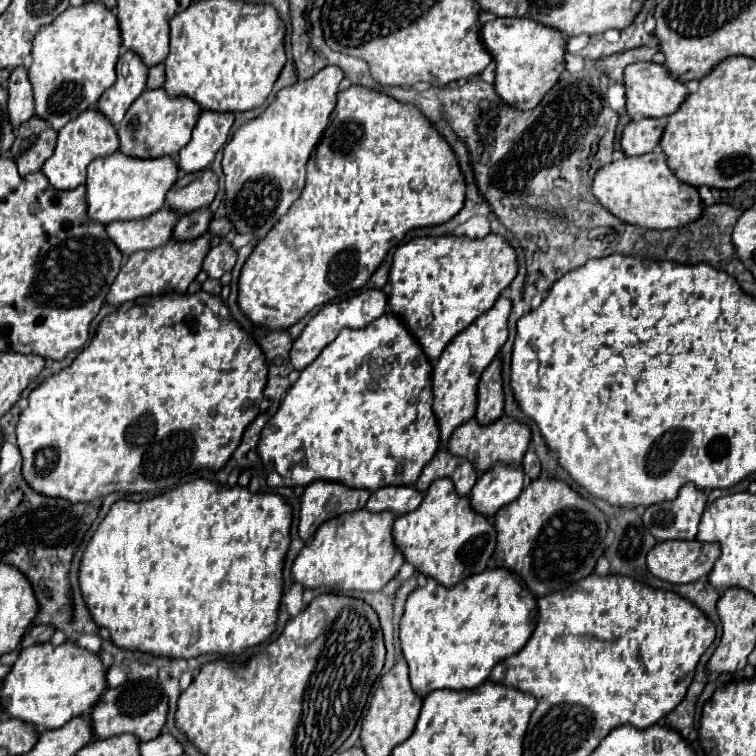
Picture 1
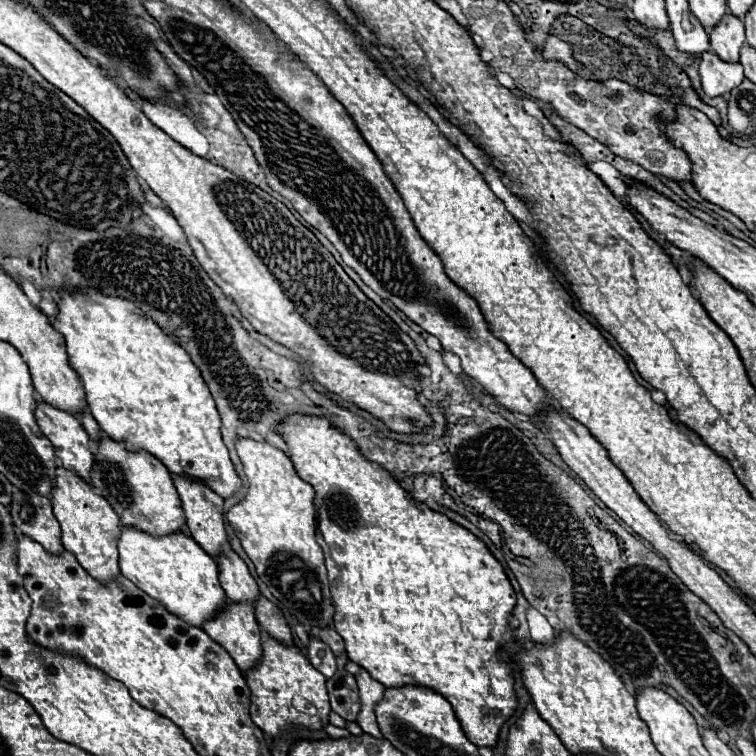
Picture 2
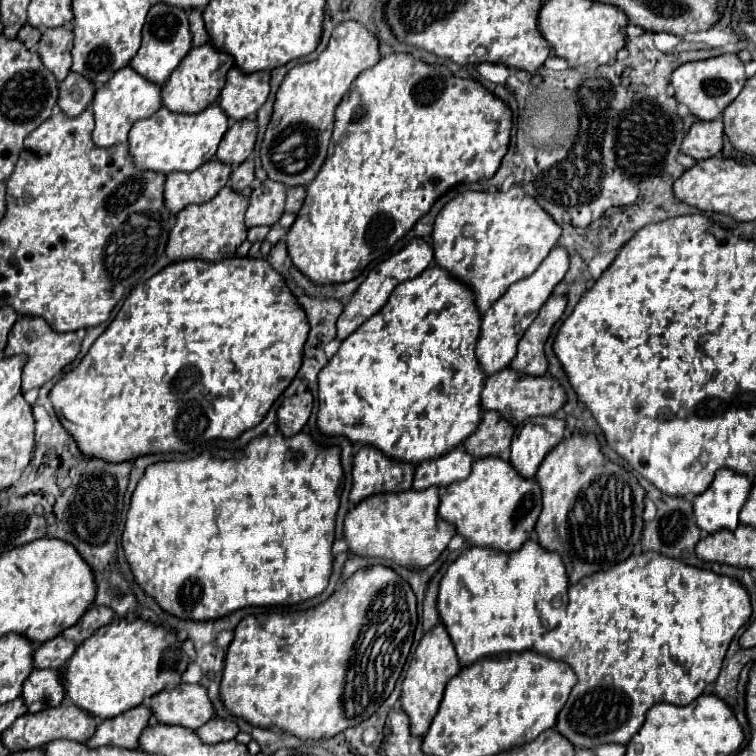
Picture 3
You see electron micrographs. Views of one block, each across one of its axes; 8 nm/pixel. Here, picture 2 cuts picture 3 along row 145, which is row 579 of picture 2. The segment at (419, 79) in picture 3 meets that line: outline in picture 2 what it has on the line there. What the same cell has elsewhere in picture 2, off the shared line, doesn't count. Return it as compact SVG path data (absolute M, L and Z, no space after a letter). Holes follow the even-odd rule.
M296 414L290 420L286 420L280 426L282 438L286 440L286 444L290 446L290 458L294 462L294 468L298 472L298 476L304 482L310 482L316 490L316 498L314 498L314 506L318 512L318 544L324 550L326 556L326 568L328 568L328 578L330 578L330 592L332 592L332 600L336 602L336 614L334 614L334 626L338 630L338 634L344 638L346 642L346 652L348 658L356 664L360 664L374 680L378 680L380 684L384 684L386 688L400 688L400 686L422 686L422 688L430 688L434 692L440 692L454 708L464 734L468 736L468 740L476 746L486 746L492 748L498 742L498 734L500 728L504 726L504 722L516 712L518 708L518 698L514 692L514 670L516 664L512 662L504 662L498 658L498 652L502 652L502 648L510 642L514 642L514 628L510 626L510 618L516 606L516 594L514 588L504 572L504 568L500 566L500 562L490 554L488 546L478 540L472 532L468 532L466 528L462 528L460 524L448 520L444 514L438 514L434 510L430 510L426 504L416 502L412 498L412 494L408 494L406 490L402 490L398 486L398 482L392 478L390 472L386 472L384 468L380 468L378 464L368 462L358 450L356 444L342 434L338 428L334 428L326 418L316 418L316 416L302 416Z

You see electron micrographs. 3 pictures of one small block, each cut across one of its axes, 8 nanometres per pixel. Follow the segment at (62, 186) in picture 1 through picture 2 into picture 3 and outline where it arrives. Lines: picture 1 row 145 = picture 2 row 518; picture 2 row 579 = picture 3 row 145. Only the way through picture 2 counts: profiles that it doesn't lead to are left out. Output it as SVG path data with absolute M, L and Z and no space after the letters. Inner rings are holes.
M130 66L120 68L116 76L112 76L102 90L94 94L92 100L92 112L94 112L94 132L92 142L98 148L110 148L116 144L124 144L128 138L128 132L136 120L152 116L160 108L160 86L148 82L138 72L134 72Z

